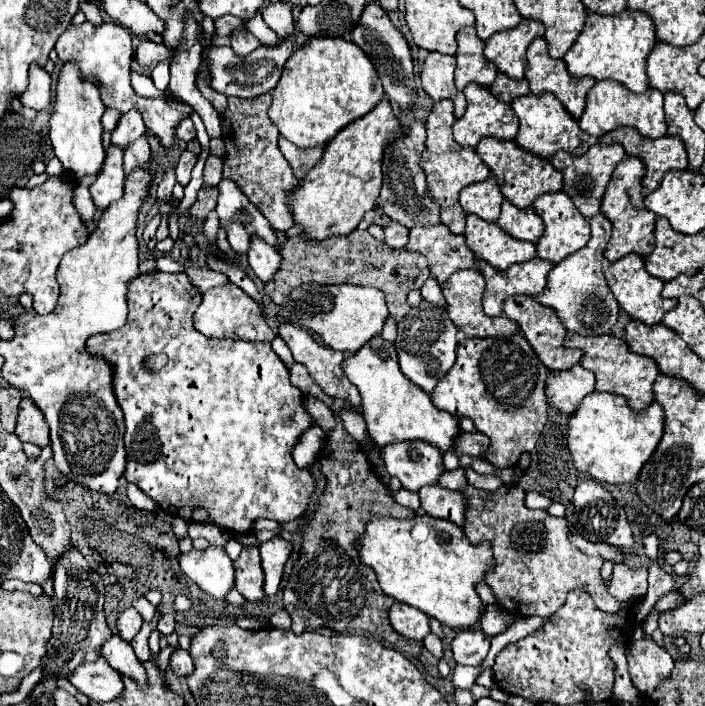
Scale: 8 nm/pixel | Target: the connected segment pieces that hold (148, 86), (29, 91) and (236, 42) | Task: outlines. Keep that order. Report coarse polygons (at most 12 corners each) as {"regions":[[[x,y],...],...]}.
{"regions":[[[131,73],[131,85],[139,96],[158,98],[158,90],[150,77]],[[32,64],[28,88],[18,96],[36,112],[50,106],[50,74]],[[236,30],[230,46],[238,56],[246,56],[260,46],[248,30]]]}

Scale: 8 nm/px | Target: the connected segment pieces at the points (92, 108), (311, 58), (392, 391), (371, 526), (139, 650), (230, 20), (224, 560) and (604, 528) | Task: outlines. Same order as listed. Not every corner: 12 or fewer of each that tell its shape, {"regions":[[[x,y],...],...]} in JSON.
{"regions":[[[64,62],[50,142],[74,180],[106,154],[106,106],[76,64]],[[310,38],[272,90],[270,120],[328,144],[384,98],[350,40]],[[382,336],[342,362],[376,446],[426,440],[442,452],[452,414],[400,372]],[[432,516],[368,522],[382,592],[450,628],[484,606],[488,542]],[[160,610],[151,622],[144,622],[130,642],[136,656],[147,661],[151,651],[148,641],[156,629]],[[236,16],[214,20],[216,36],[230,36],[234,28],[244,28]],[[220,546],[180,552],[194,584],[224,600],[234,566]],[[584,480],[572,498],[572,528],[590,542],[632,548],[616,498]]]}

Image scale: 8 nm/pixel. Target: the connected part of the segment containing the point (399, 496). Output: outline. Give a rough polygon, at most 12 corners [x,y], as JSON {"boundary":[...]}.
{"boundary":[[400,488],[390,492],[396,504],[410,510],[420,508],[416,492]]}

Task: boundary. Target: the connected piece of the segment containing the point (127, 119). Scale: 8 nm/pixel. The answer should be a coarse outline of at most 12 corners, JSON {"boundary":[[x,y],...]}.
{"boundary":[[134,108],[118,120],[112,144],[126,148],[146,132]]}

